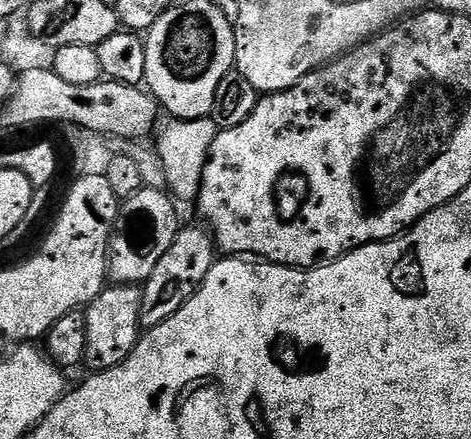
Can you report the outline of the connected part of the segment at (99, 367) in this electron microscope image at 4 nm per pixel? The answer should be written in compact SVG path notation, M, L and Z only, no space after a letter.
M110 285L98 294L90 306L85 308L86 316L86 358L85 366L90 366L91 372L107 371L120 365L136 349L138 340L144 328L140 321L140 305L142 304L142 287L138 285Z

